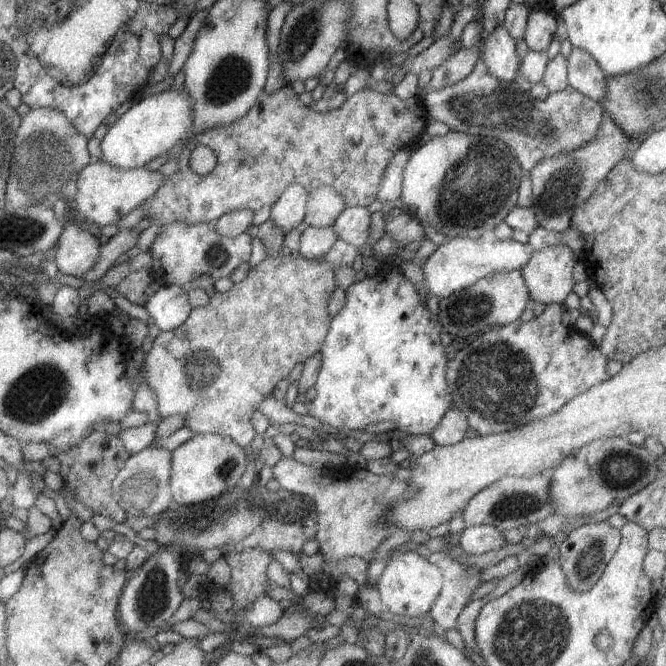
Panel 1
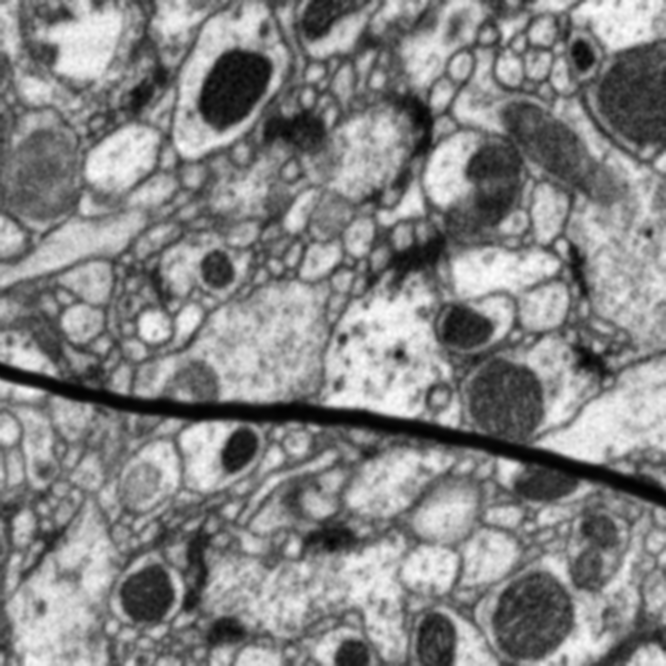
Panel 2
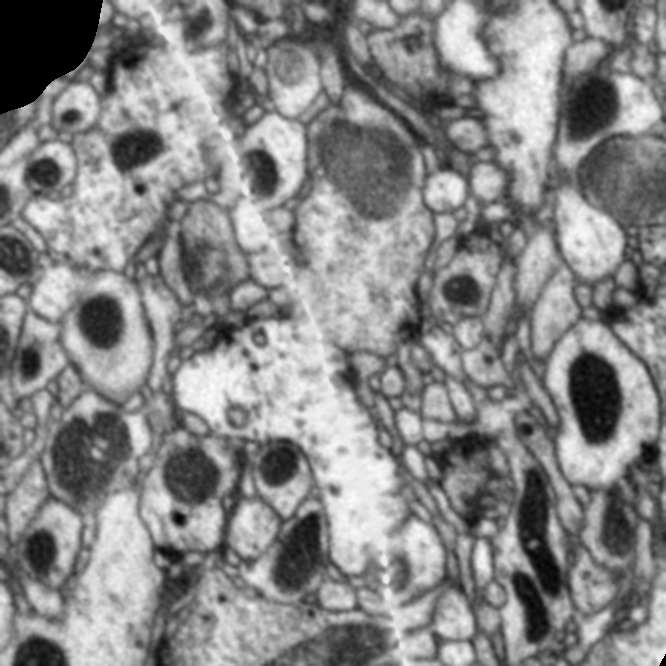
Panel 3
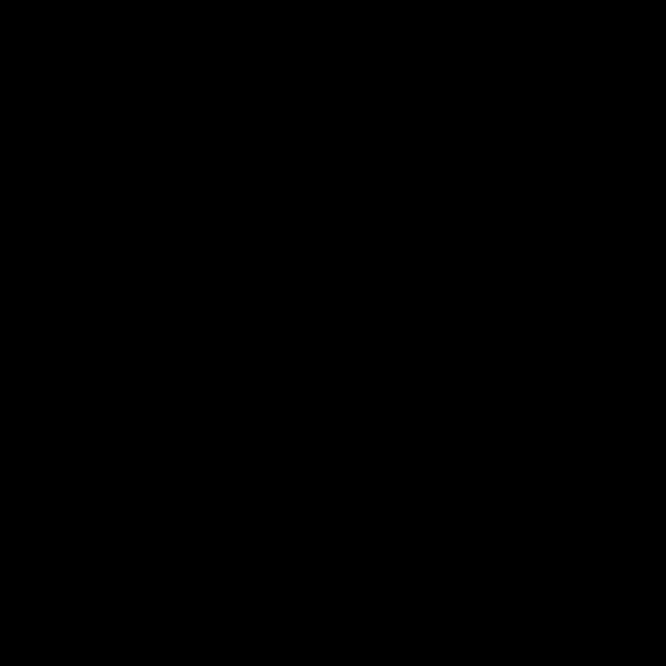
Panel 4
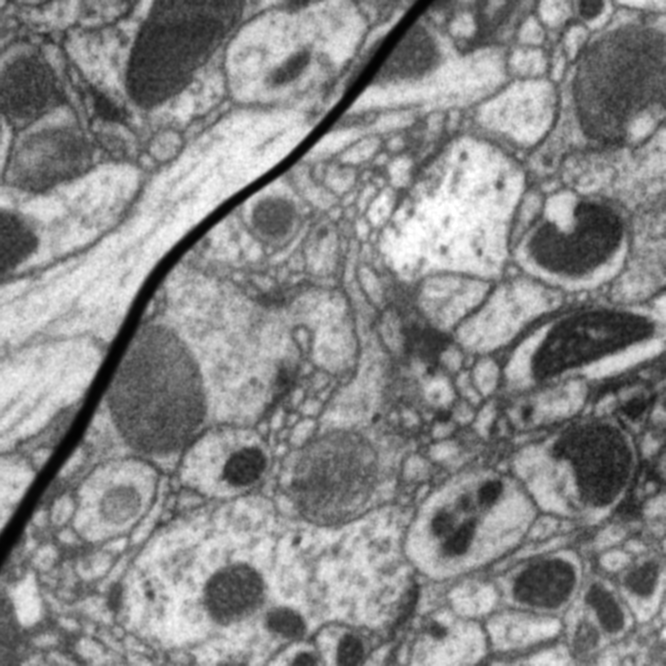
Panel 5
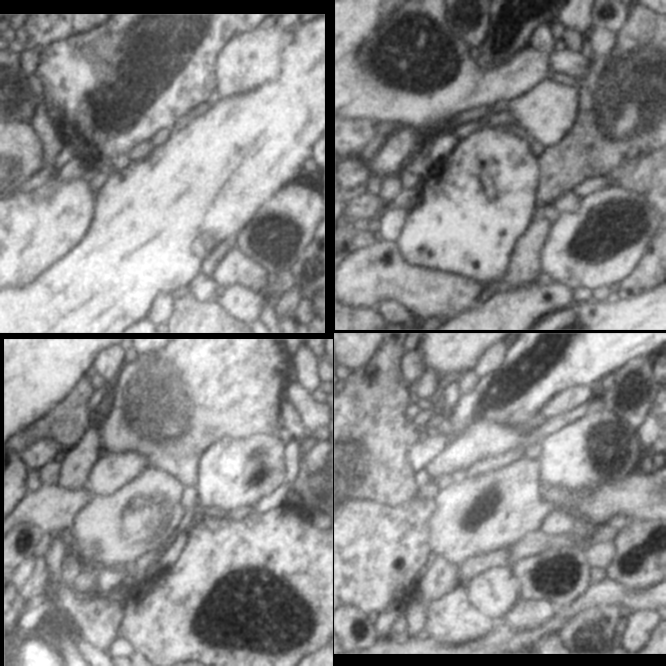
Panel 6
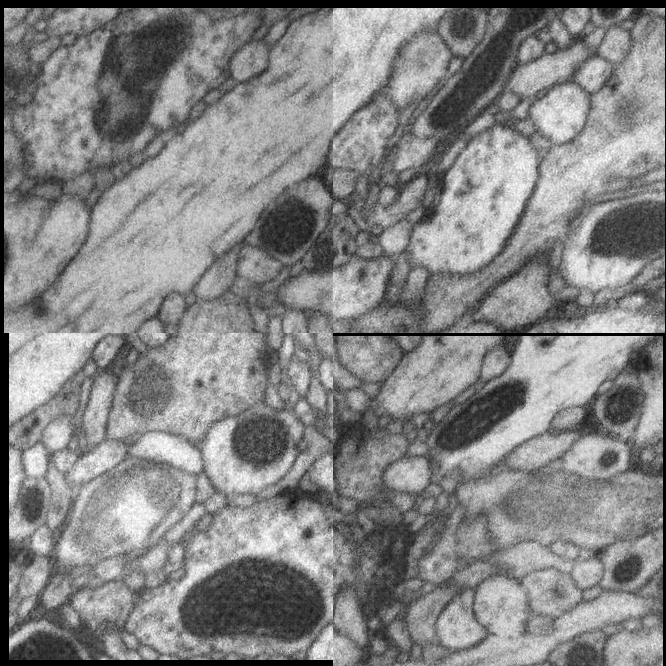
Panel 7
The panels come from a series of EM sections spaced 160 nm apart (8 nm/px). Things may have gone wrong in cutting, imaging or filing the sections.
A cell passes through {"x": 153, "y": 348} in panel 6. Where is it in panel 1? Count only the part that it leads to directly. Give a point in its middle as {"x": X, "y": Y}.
{"x": 170, "y": 307}

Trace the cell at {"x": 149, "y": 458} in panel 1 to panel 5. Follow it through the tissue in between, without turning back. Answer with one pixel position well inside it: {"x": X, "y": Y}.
{"x": 115, "y": 497}

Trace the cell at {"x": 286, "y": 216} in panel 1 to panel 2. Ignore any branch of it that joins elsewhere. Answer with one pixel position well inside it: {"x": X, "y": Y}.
{"x": 297, "y": 220}

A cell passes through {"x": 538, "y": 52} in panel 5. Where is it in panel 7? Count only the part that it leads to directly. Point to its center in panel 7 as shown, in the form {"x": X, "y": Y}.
{"x": 593, "y": 74}

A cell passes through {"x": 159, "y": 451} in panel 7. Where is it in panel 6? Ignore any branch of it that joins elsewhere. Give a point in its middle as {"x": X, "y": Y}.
{"x": 117, "y": 470}

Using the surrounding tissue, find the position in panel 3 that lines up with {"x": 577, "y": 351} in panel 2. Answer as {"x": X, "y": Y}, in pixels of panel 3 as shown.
{"x": 203, "y": 549}

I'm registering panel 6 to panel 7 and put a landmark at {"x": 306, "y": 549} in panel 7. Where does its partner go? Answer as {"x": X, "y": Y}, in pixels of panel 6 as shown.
{"x": 302, "y": 561}

